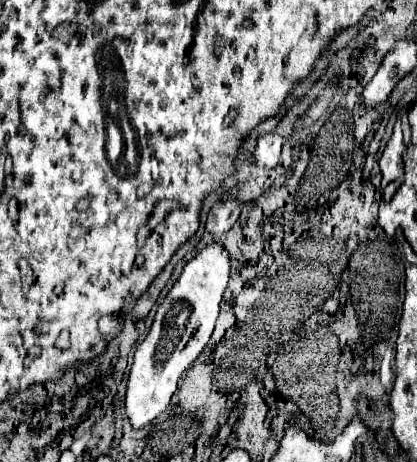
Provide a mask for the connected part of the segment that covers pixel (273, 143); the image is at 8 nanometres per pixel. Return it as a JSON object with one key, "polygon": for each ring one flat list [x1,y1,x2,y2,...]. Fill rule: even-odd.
{"polygon":[[264,135,258,139,258,145,256,145,256,163,262,163,266,167,276,167,280,163,280,151,282,151,282,143,284,139,278,137,278,135]]}

